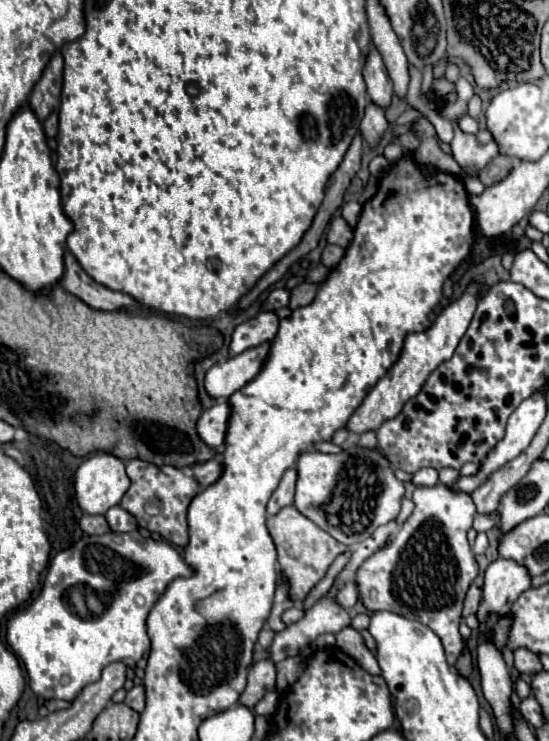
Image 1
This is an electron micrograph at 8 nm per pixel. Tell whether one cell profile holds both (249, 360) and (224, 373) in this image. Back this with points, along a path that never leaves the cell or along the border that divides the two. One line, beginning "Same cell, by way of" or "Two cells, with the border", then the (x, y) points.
Same cell, by way of (235, 366)

